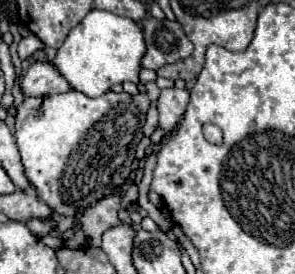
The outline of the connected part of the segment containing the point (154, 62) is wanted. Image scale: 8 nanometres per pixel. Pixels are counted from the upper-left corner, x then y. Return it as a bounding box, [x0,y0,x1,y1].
[143,16,193,70]

